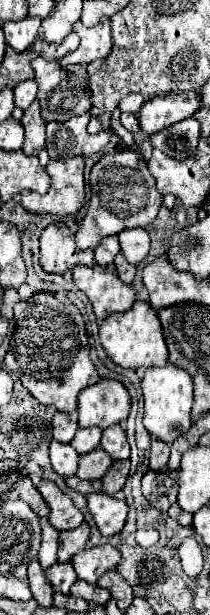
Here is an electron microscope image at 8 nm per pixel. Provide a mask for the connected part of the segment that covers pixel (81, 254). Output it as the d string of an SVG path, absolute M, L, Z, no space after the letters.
M51 223L41 233L41 267L47 273L65 273L77 265L95 265L93 249L79 251L75 233L65 223Z

